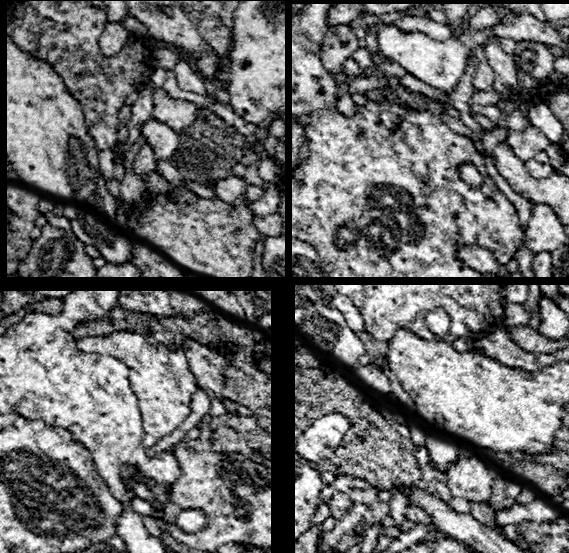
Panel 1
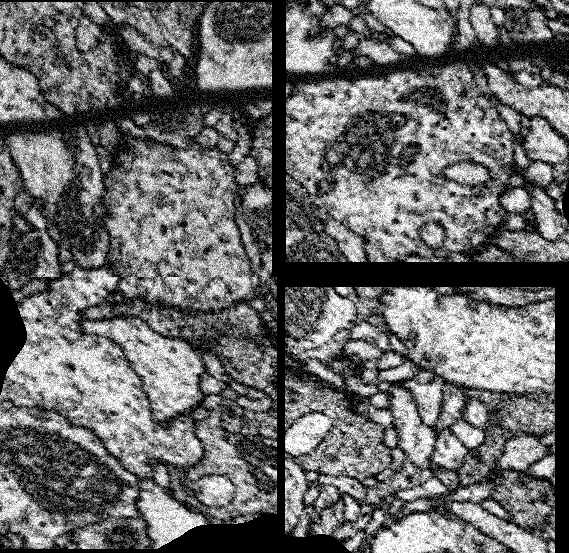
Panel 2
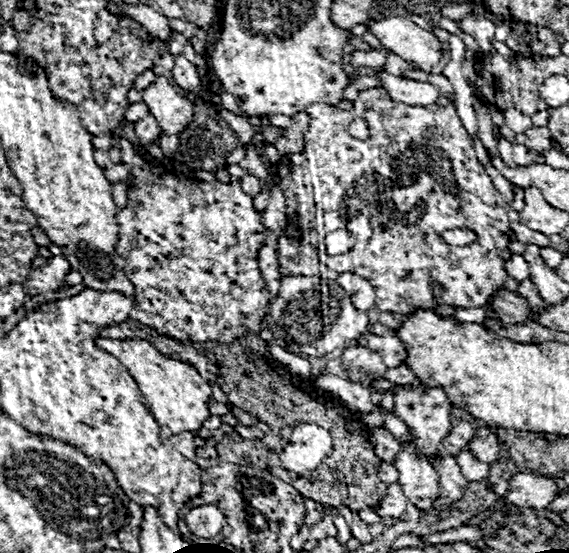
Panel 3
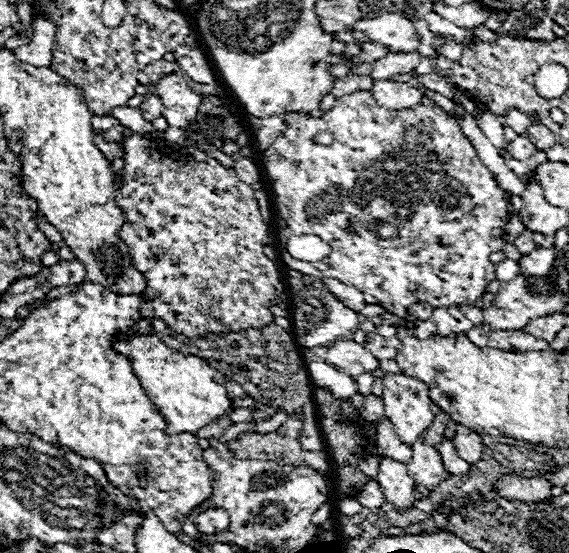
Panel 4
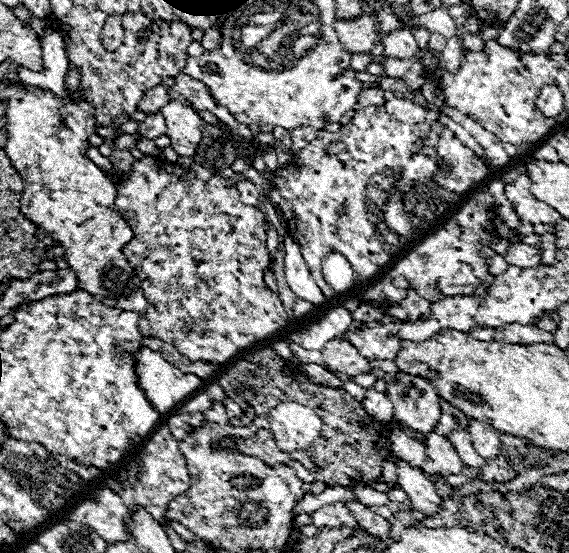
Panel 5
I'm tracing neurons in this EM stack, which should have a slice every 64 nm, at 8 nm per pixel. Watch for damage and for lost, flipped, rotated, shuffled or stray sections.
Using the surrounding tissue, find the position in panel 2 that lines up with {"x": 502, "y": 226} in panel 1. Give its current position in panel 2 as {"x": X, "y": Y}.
{"x": 498, "y": 141}

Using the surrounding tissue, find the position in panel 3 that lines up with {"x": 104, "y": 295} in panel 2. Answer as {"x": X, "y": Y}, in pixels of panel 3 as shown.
{"x": 114, "y": 316}

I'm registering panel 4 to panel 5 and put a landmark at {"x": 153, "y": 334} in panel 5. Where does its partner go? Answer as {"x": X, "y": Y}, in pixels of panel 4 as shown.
{"x": 154, "y": 319}

